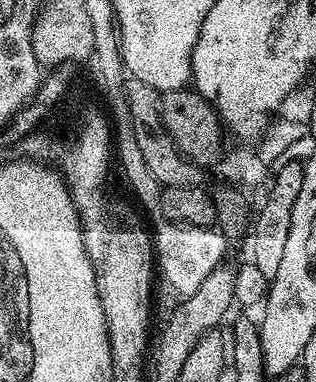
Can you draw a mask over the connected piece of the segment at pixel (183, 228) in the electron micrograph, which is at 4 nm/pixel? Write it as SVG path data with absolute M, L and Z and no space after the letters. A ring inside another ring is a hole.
M159 218L153 225L154 255L158 271L169 282L180 297L190 296L199 290L200 283L211 272L222 265L222 258L229 247L229 242L222 232L212 227L190 226L172 223Z

